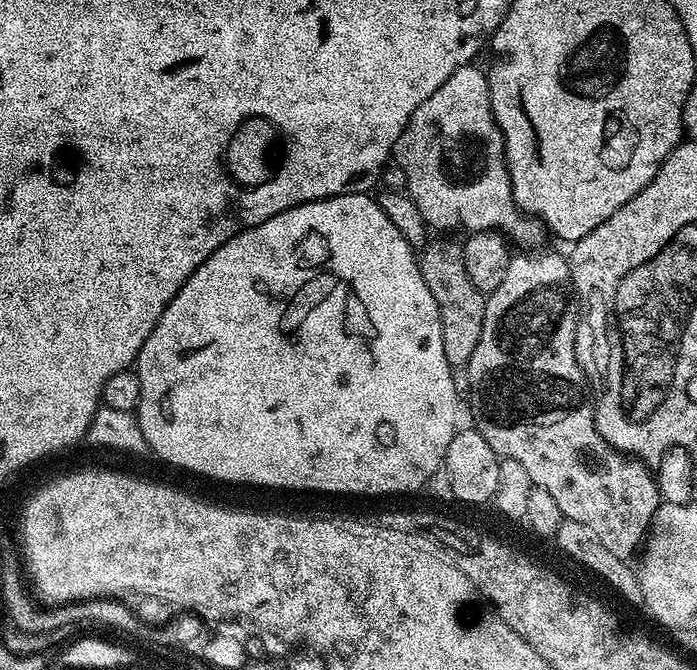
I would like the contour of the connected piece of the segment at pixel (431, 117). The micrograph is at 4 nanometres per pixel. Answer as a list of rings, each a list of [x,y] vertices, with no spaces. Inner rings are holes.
[[[476,67],[454,70],[454,74],[450,74],[450,78],[446,78],[446,82],[442,82],[442,86],[438,86],[422,106],[418,106],[418,110],[414,110],[406,130],[402,130],[396,143],[394,164],[404,171],[404,180],[408,183],[406,192],[421,210],[429,229],[465,228],[468,234],[499,230],[509,241],[536,244],[542,233],[541,225],[525,215],[512,196],[512,176],[504,154],[504,136],[492,113],[488,78],[483,67]]]

